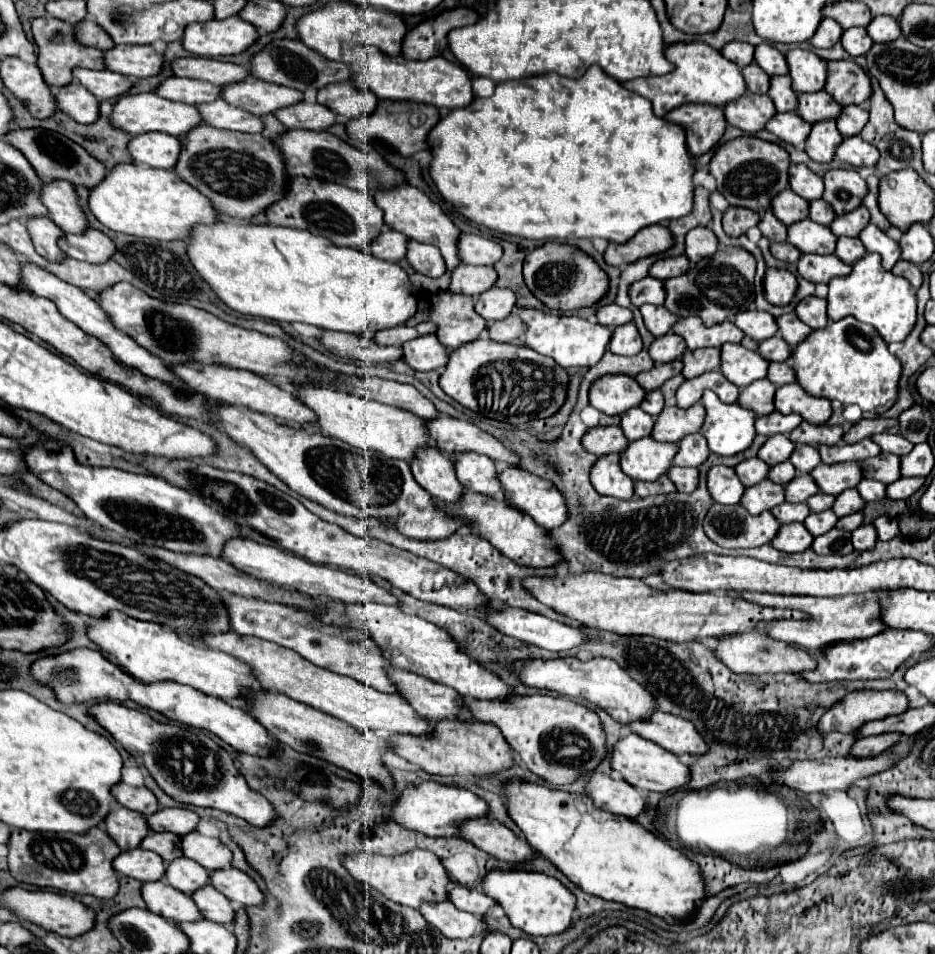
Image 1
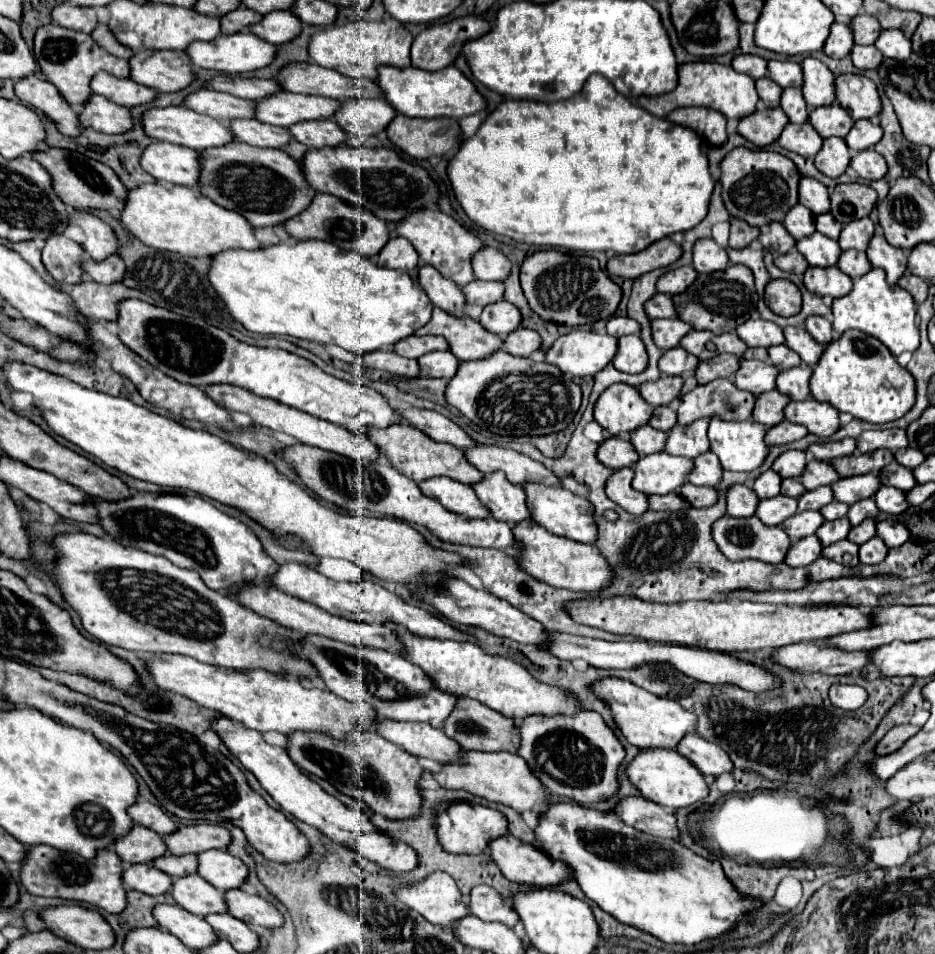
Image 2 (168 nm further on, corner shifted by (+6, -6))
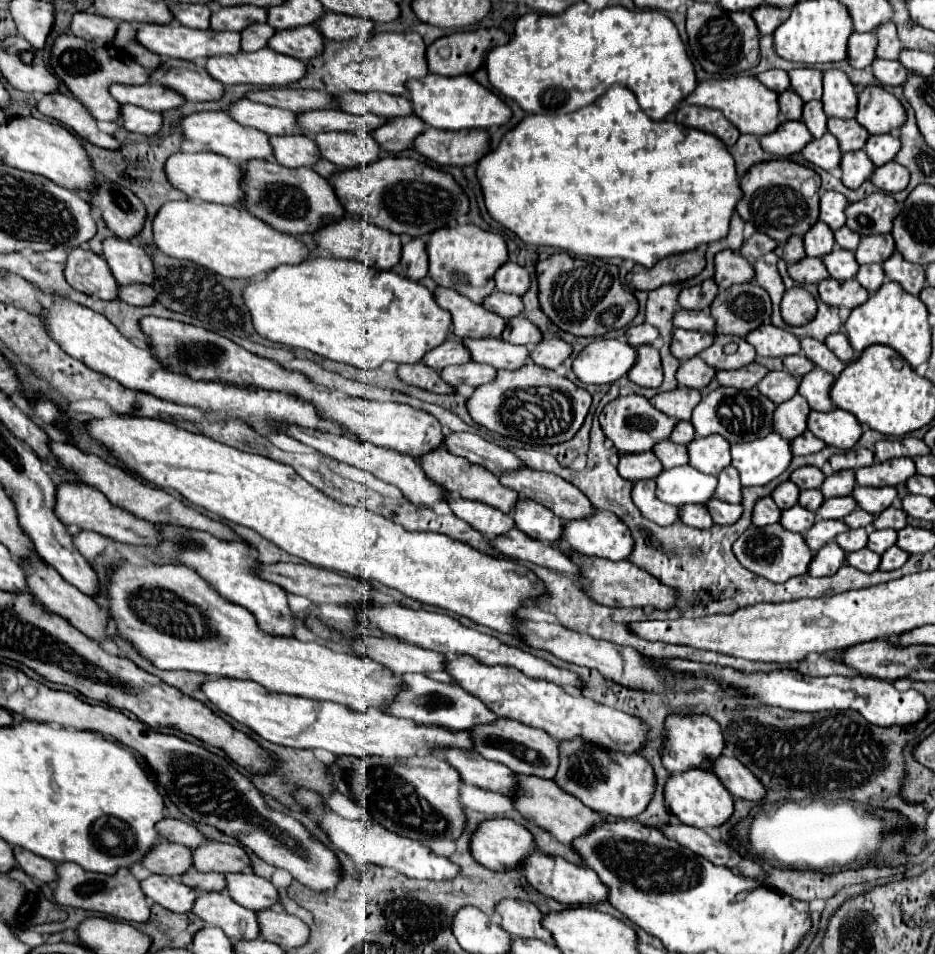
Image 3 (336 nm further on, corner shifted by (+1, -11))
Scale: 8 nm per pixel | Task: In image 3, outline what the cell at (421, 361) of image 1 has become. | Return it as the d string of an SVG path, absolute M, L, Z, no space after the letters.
M465 363L465 365L453 365L453 367L445 367L441 371L441 377L449 383L449 385L459 385L459 383L467 383L471 387L479 387L485 385L489 381L493 381L497 377L497 369L493 369L491 365L483 365L483 363Z

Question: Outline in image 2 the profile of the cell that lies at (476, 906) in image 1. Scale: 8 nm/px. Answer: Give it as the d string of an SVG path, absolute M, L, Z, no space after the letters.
M476 886L476 888L472 888L468 910L470 910L472 916L476 916L480 920L486 920L486 922L502 922L502 924L506 924L510 928L514 924L518 924L516 912L490 886Z

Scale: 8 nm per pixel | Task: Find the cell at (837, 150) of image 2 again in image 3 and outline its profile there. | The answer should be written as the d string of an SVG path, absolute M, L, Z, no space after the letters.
M863 149L853 151L853 153L845 153L843 161L841 161L843 185L849 189L859 189L859 185L863 185L867 179L871 179L873 169L875 169L875 165Z

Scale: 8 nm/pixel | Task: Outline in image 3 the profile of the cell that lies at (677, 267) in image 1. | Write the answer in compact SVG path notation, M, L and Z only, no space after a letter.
M707 279L703 281L701 285L695 285L695 287L689 287L689 289L683 289L681 295L679 295L679 305L683 309L707 309L711 303L713 303L713 297L717 295L717 283L713 279Z

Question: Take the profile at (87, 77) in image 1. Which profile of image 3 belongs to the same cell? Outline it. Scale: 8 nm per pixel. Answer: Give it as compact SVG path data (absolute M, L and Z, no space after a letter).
M145 83L139 87L129 87L129 85L111 85L111 95L121 103L121 105L137 105L137 107L145 107L149 111L167 111L167 109L175 109L181 107L185 103L185 99L181 97L181 93L163 87L163 85L153 85L153 83Z

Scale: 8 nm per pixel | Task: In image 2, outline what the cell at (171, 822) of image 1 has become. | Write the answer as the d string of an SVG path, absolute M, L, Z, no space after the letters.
M196 824L196 826L184 826L172 832L172 836L164 836L164 844L170 854L200 854L210 848L226 848L230 842L230 832L218 824Z

